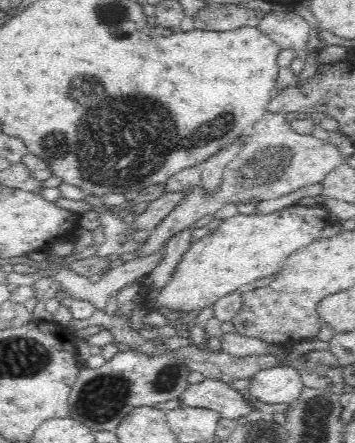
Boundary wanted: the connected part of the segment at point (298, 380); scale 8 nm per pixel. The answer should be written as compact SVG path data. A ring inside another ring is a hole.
M280 365L257 371L250 378L249 395L262 403L296 402L303 391L303 381L300 372L294 365Z

